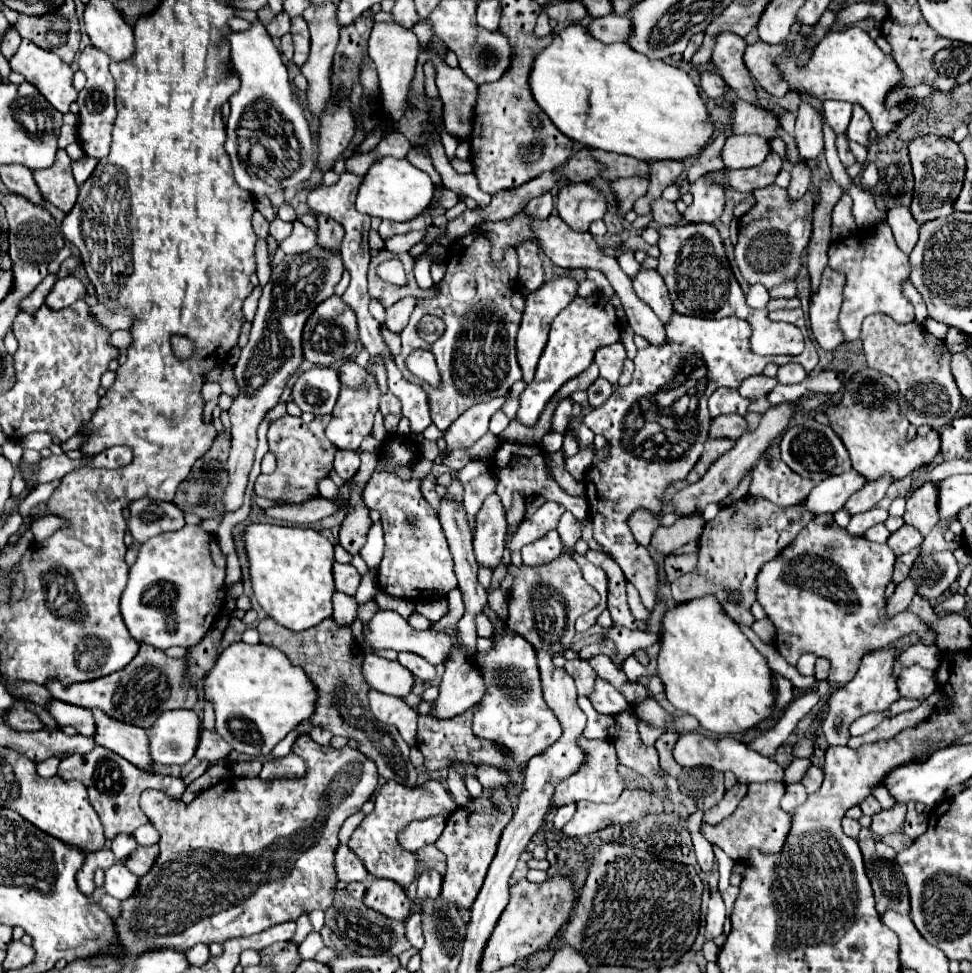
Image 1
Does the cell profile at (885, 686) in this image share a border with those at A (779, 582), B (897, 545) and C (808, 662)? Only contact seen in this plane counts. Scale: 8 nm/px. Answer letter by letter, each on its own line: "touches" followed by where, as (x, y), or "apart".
A: touches (859, 665)
B: apart
C: apart

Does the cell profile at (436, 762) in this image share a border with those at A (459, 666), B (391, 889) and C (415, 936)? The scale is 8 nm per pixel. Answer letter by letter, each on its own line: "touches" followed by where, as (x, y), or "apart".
A: touches (452, 716)
B: apart
C: apart

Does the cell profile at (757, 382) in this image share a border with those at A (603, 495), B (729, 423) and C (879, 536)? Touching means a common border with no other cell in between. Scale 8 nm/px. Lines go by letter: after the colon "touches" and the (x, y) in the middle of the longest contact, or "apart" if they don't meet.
A: touches (747, 377)
B: apart
C: apart

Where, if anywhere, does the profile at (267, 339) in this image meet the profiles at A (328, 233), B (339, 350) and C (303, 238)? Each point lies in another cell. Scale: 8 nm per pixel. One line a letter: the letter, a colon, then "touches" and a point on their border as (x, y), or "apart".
A: touches (327, 248)
B: touches (307, 321)
C: touches (300, 252)

